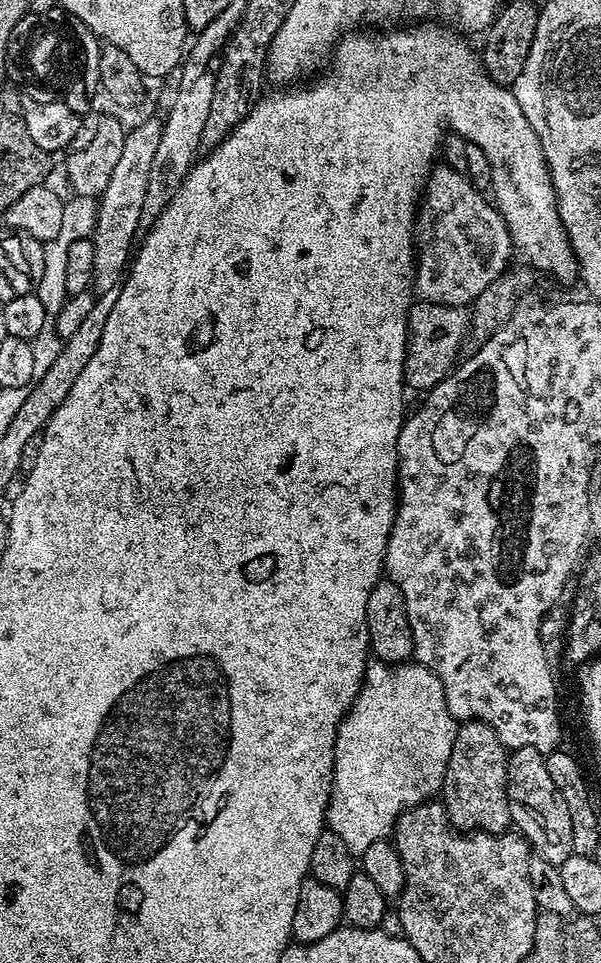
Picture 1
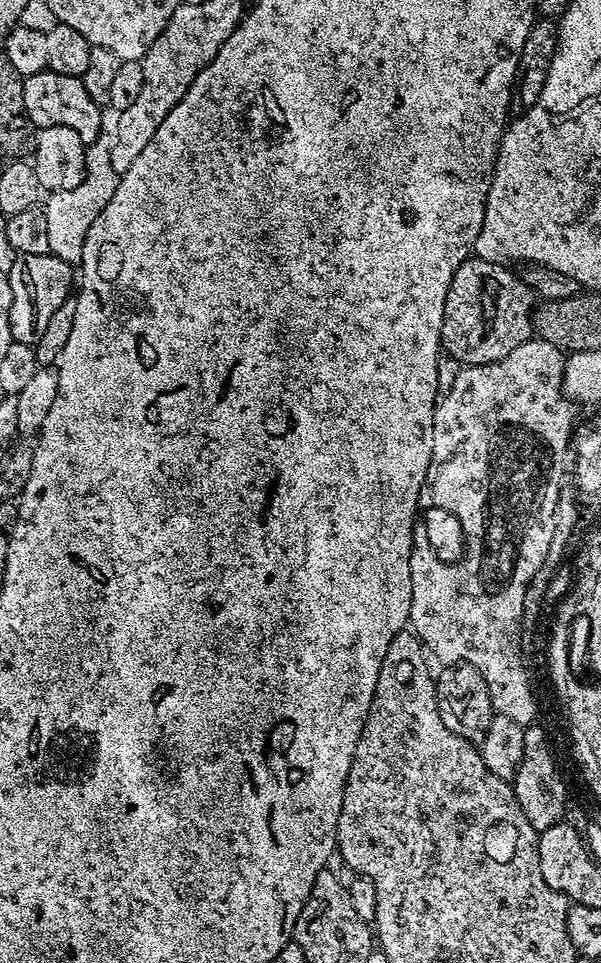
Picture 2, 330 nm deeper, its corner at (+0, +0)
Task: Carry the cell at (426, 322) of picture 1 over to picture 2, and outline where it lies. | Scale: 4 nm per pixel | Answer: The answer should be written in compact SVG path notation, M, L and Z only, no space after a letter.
M464 260L462 266L454 274L450 290L446 296L446 310L442 318L442 334L440 346L457 360L457 365L471 366L474 364L489 364L498 362L510 354L510 350L518 350L527 340L534 336L534 309L538 297L532 291L531 284L523 275L515 276L503 263L495 264L492 260Z

